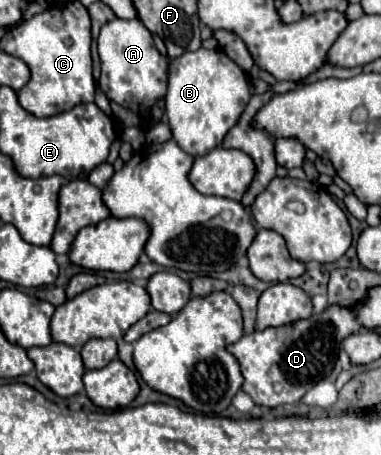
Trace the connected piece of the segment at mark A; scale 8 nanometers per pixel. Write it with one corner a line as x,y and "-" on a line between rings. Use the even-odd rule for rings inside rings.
114,19
102,25
98,37
98,55
102,63
100,89
110,101
134,113
146,113
156,99
164,97
168,89
168,59
158,53
152,33
144,29
140,19

